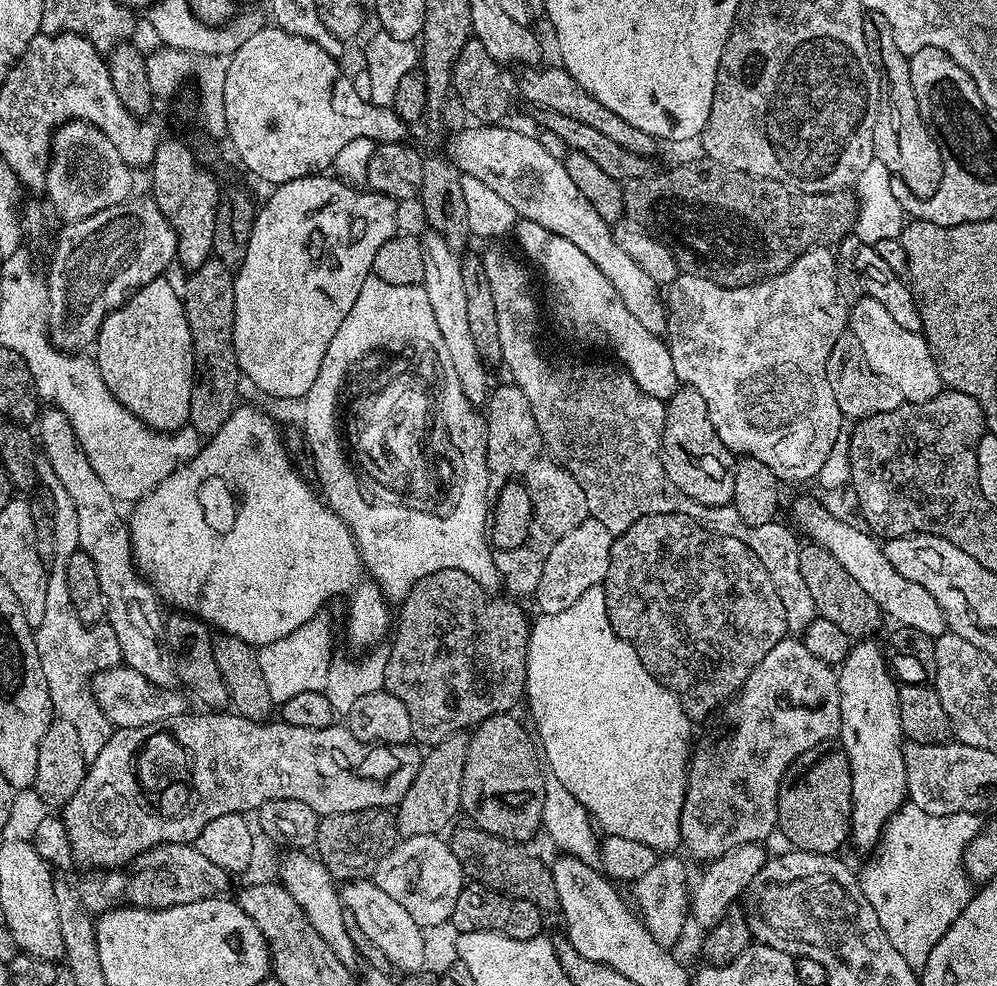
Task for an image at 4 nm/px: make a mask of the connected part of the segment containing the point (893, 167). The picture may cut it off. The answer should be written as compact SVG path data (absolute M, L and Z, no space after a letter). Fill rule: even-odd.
M865 11L862 30L866 34L870 58L882 77L878 122L874 122L875 159L883 163L892 176L902 178L902 182L910 186L910 194L923 200L933 197L942 182L940 148L920 113L914 85L910 83L908 56L898 50L898 42L894 42L894 30L890 30L890 22L886 22L882 14Z

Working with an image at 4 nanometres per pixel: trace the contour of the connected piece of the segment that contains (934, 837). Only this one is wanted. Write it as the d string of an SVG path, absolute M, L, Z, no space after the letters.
M905 802L893 813L881 833L878 851L871 857L872 864L865 866L864 873L859 873L860 889L866 894L870 906L874 906L874 914L878 914L882 930L886 930L894 950L906 958L911 968L923 970L926 958L930 958L930 950L942 942L942 934L950 930L954 918L963 916L966 906L972 901L974 882L964 869L964 851L980 833L980 820L981 817L974 812L959 812L949 816L926 814L918 810L918 806Z

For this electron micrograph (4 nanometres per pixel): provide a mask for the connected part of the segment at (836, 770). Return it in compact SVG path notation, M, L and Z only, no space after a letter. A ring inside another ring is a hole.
M839 743L819 744L794 760L786 770L778 790L776 827L798 852L839 853L852 835L852 783L850 762Z

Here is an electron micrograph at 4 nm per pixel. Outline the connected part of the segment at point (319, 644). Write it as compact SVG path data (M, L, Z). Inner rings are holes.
M317 614L278 642L263 645L258 651L258 666L262 666L262 675L266 678L270 698L277 705L286 703L297 694L306 694L310 690L322 692L329 677L334 659L332 653L332 620L325 614Z

